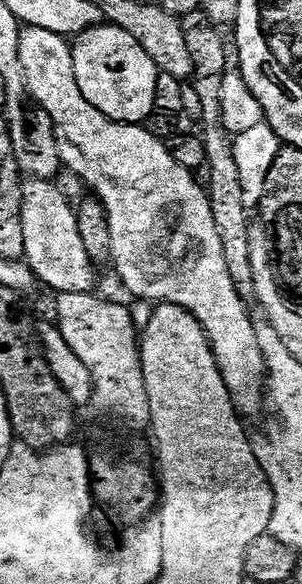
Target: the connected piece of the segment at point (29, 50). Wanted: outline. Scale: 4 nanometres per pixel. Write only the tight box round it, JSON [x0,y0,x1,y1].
[20,25,266,419]

